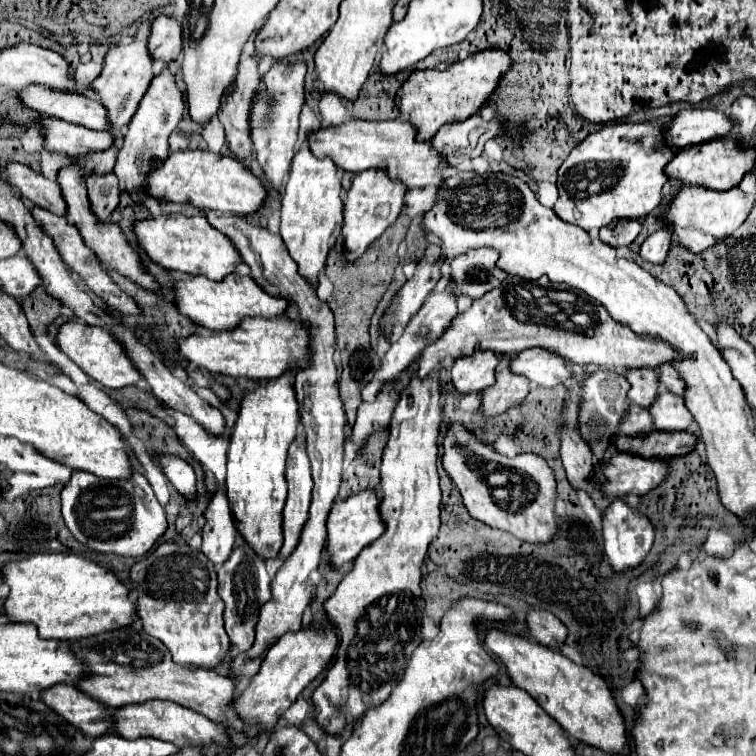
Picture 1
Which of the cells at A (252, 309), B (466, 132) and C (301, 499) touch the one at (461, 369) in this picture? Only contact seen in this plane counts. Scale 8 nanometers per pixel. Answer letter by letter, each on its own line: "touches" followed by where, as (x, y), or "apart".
A: apart
B: apart
C: apart

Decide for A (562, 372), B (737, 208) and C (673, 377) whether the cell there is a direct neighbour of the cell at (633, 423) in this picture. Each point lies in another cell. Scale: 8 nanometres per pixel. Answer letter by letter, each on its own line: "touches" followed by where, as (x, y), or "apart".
A: apart
B: apart
C: apart

